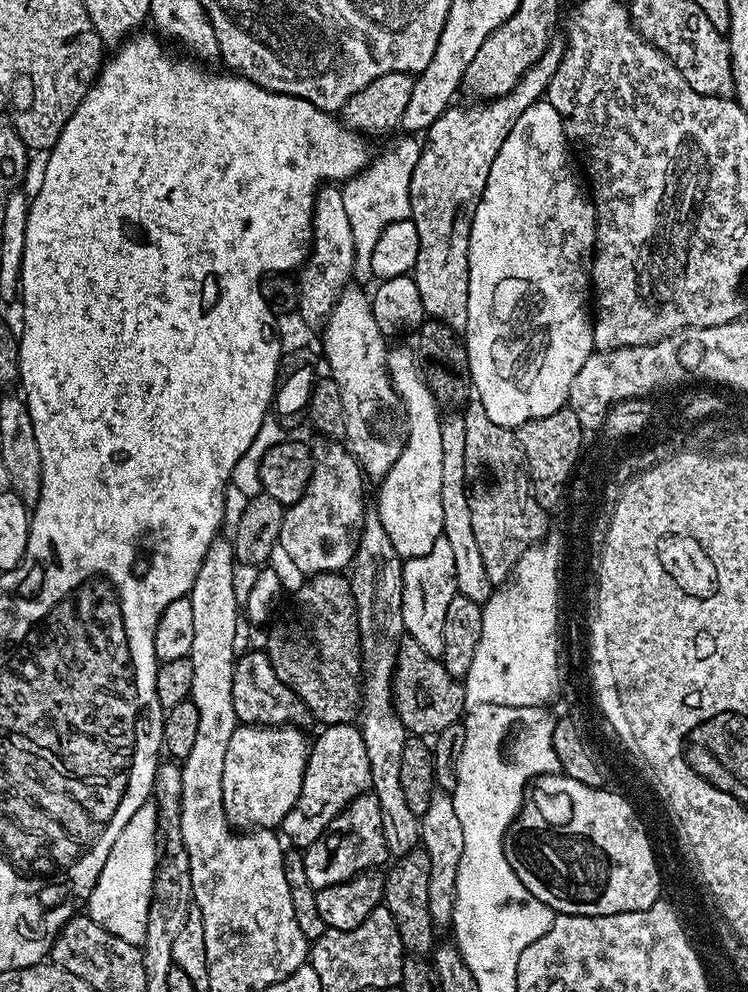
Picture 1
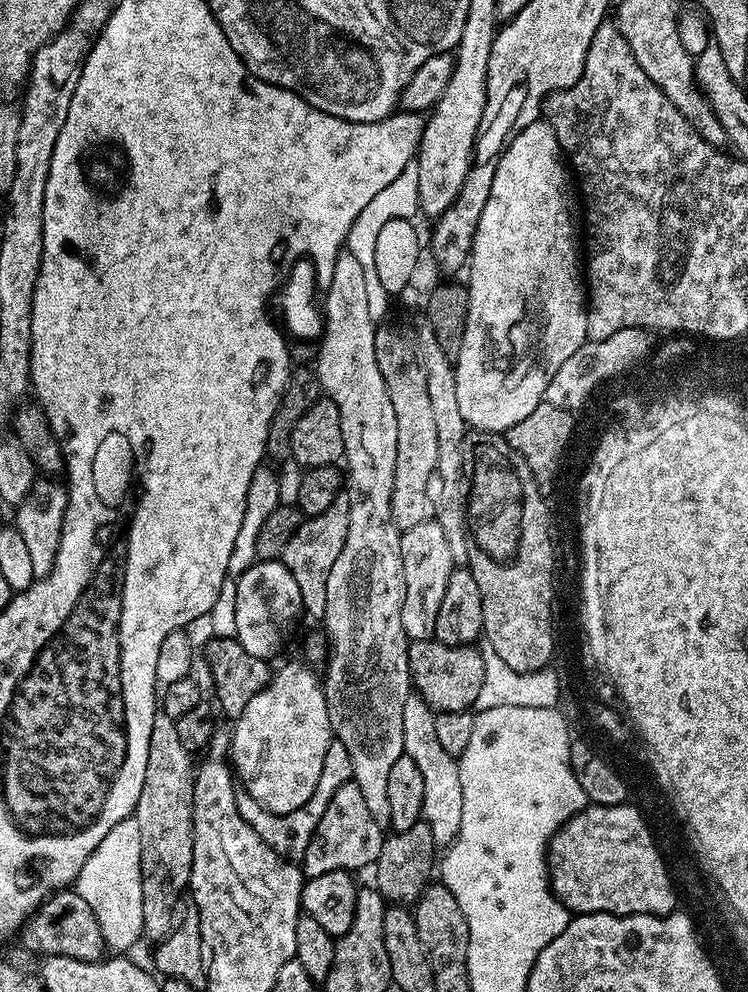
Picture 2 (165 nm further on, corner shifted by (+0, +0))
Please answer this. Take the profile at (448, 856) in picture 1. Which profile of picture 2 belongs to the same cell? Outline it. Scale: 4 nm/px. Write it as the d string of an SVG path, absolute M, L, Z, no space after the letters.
M410 694L402 708L404 755L414 758L422 774L422 822L430 826L437 849L447 850L462 826L462 778L457 757L446 754L434 731L436 713L421 696Z

